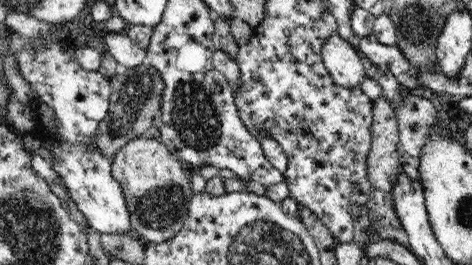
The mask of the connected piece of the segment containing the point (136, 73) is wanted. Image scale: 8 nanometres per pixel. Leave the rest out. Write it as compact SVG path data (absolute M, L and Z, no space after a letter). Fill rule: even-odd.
M152 64L138 65L138 67L132 67L132 69L121 68L109 81L111 85L111 105L108 114L102 119L101 126L98 126L95 147L103 155L112 157L132 139L148 135L152 121L162 111L165 83L160 72Z

